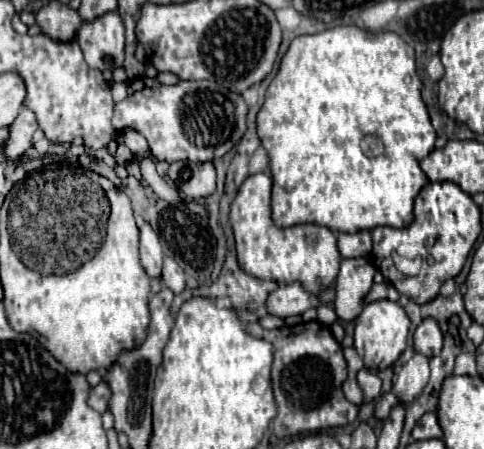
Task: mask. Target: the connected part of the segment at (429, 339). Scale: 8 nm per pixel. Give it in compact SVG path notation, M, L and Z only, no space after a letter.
M425 319L413 333L413 345L415 345L415 351L425 357L439 355L443 347L443 335L437 321Z

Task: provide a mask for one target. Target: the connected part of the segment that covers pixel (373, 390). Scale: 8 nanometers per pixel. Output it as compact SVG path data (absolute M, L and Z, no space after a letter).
M361 369L361 371L357 373L357 381L359 381L361 389L363 389L365 403L367 403L367 401L375 401L375 399L379 397L379 393L381 393L381 379L379 379L377 375L369 373L367 369Z

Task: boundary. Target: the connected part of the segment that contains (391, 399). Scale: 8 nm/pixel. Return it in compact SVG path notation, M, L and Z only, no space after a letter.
M392 391L383 393L379 402L375 403L374 416L380 420L386 419L396 402L397 398Z

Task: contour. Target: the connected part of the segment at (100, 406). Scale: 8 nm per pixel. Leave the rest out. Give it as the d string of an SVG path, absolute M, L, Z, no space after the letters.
M101 381L99 385L91 387L87 403L89 403L89 407L93 407L95 411L103 413L103 411L107 411L107 407L109 407L109 397L111 397L109 387L107 387L107 383L105 383L105 381Z

